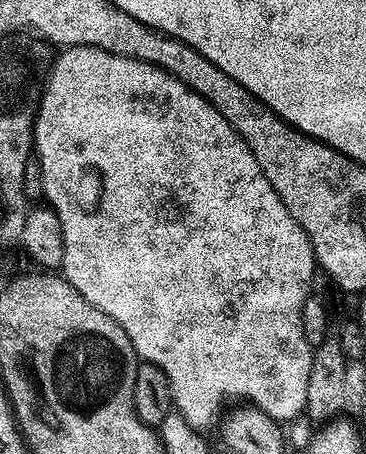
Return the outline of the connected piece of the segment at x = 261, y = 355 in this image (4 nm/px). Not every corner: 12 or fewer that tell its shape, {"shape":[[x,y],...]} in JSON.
{"shape":[[62,49],[64,278],[171,384],[302,417],[313,245],[239,132]]}

